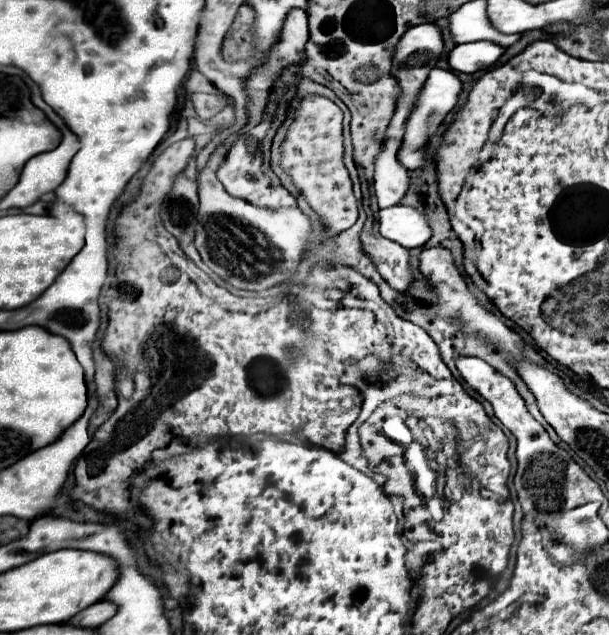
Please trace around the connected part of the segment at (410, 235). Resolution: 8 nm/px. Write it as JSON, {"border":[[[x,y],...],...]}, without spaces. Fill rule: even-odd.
{"border":[[[395,205],[379,211],[379,233],[405,249],[413,249],[423,247],[429,241],[431,227],[421,211],[405,205]]]}

